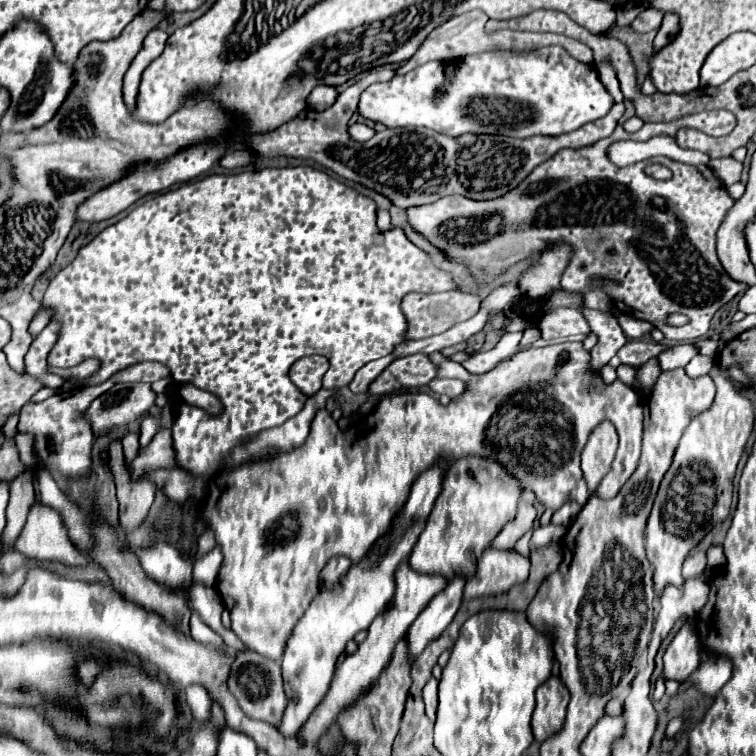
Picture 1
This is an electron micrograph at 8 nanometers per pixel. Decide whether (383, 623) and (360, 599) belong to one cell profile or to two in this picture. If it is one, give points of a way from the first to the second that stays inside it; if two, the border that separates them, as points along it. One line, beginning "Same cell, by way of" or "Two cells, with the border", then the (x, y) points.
Two cells, with the border (367, 631), (370, 624), (373, 624), (374, 618), (381, 614), (392, 601), (396, 589), (396, 570), (402, 562), (407, 561)

